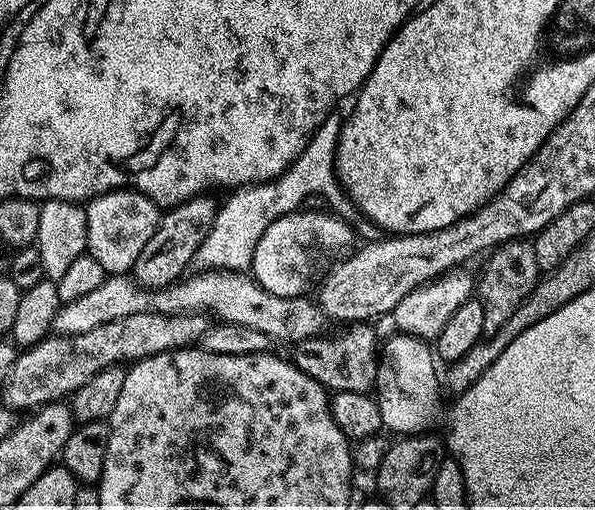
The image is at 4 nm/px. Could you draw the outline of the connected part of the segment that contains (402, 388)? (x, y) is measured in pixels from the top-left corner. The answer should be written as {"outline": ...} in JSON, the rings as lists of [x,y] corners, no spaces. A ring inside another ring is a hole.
{"outline":[[[400,332],[384,339],[380,347],[375,397],[381,413],[381,425],[386,431],[394,430],[394,435],[412,436],[428,431],[437,414],[439,374],[429,363],[429,354],[431,358],[428,341]]]}

